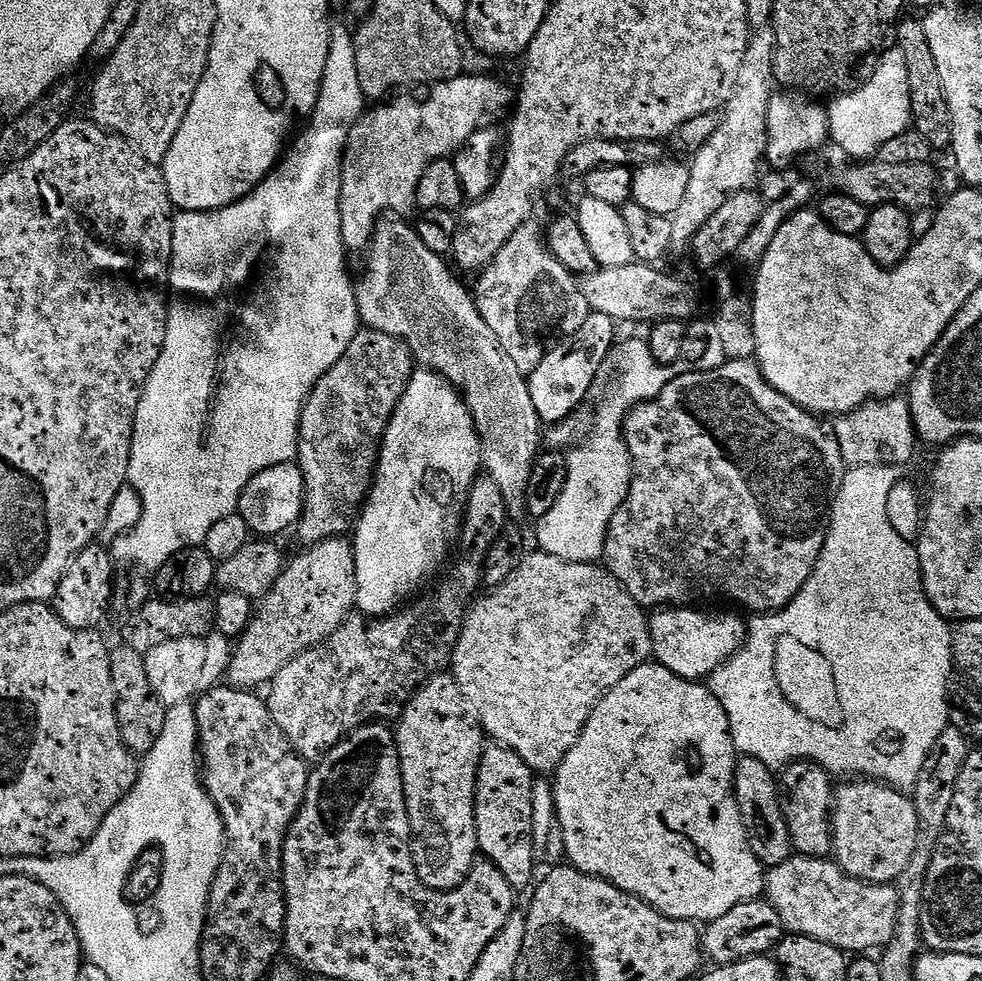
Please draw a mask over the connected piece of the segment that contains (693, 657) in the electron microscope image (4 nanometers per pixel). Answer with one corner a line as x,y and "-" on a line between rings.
673,606
653,611
648,622
648,634
652,639
652,656
655,663
681,676
683,680
700,682
711,676
712,671
729,660
744,643
746,624
736,616
711,616
708,612
696,611
700,610
692,606

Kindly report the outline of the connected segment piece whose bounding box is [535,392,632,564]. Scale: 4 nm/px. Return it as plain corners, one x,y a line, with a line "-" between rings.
616,392
616,396
612,396
612,404
605,404
600,400
595,405
596,417
592,420
588,437
584,441
581,439
567,453
568,477
562,486
562,492
558,494
558,502
554,502
550,514
546,514
535,525
536,540
540,543
537,544
539,551
571,564
594,564
603,561
608,527
632,485
632,460
628,456
628,447
624,444
624,423
620,420
620,408
624,408
628,400
632,400
628,392

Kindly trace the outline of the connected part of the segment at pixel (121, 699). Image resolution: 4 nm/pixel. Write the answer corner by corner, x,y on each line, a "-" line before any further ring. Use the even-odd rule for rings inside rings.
127,646
119,647
111,649
110,678
114,682
116,717
120,723
120,733
129,752
146,754
162,734
162,726
166,722
166,709
158,698
154,686
150,686
144,656

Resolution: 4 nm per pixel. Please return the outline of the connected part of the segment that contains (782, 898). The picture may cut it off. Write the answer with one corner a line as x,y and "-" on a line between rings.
793,854
777,868
767,869
762,892
789,933
826,942
845,954
864,954
867,953
864,952
867,948
879,949
881,946
886,946
896,935
898,917
896,917
894,889
892,886
866,884
862,880
855,880
831,859

